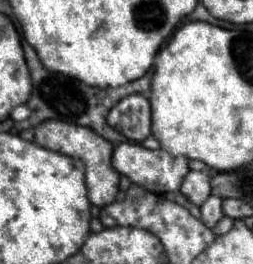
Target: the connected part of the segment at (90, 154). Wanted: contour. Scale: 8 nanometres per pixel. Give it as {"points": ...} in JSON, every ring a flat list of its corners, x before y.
{"points":[[48,119,42,121,36,129,34,129,34,141,40,147,64,153,68,157,80,157,86,165,86,189,88,189,88,199,90,203,94,203,96,207,104,207,110,205,116,199,118,193,118,171,112,167,110,159,112,159,112,143,106,141,104,137,96,135,90,127,82,127,76,123,66,123,66,121,56,121,56,119]]}

